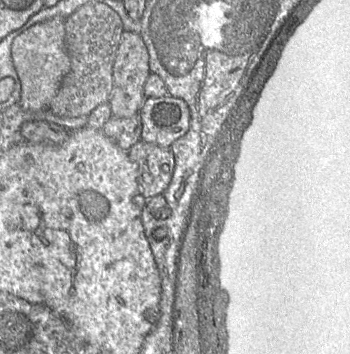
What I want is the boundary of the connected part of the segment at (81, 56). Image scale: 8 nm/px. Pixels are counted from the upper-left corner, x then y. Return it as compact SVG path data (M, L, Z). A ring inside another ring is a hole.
M88 2L66 18L65 31L70 70L50 103L50 110L59 117L89 116L97 106L110 100L113 64L124 32L123 23L108 5Z

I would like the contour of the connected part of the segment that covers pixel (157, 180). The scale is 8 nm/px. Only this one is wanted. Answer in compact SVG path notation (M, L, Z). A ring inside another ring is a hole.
M140 139L128 150L128 155L137 165L142 199L163 194L171 181L175 166L170 148L163 148Z

